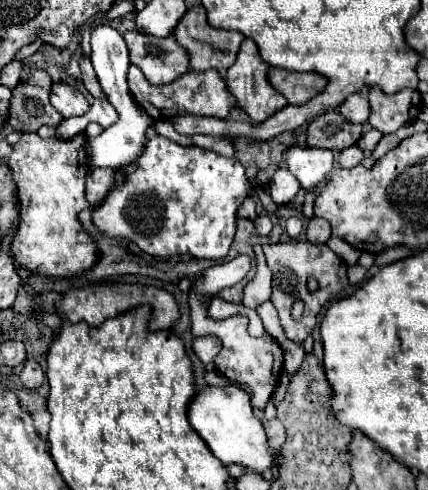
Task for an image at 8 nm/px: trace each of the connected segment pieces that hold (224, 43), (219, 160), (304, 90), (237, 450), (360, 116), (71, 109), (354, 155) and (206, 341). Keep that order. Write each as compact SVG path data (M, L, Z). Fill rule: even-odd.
M196 6L196 8L190 8L184 18L178 22L176 30L174 30L174 38L180 46L186 48L188 56L190 56L190 70L196 70L196 72L202 72L202 70L222 70L222 68L230 68L234 64L234 58L238 54L238 48L240 48L240 42L244 40L244 36L236 30L220 30L220 28L214 28L208 24L206 20L206 10L204 6Z
M154 136L154 138L150 138L146 142L146 150L144 150L144 154L136 162L132 162L132 164L120 168L120 170L116 170L114 188L110 190L110 194L106 196L106 200L94 210L92 220L94 220L94 224L104 234L128 238L128 240L132 240L134 244L138 244L144 252L148 252L154 258L166 258L166 256L176 256L176 254L190 254L192 258L220 260L220 258L226 258L228 256L228 250L230 250L232 240L234 240L234 234L236 234L236 212L238 212L238 208L240 208L240 204L244 202L246 196L248 196L248 182L246 182L244 166L234 156L222 156L222 154L218 154L214 150L204 150L200 146L182 146L182 144L172 142L172 140L164 138L164 136Z
M280 68L268 70L268 80L272 88L288 100L288 104L304 104L306 100L320 94L326 86L326 78L314 72L290 72Z
M228 384L224 388L206 386L198 390L188 406L188 420L192 428L204 438L204 442L218 460L236 462L240 466L246 466L248 472L258 472L258 474L272 468L274 450L268 448L264 426L252 414L250 396L242 388Z
M362 88L360 92L354 92L352 96L348 96L338 112L348 118L348 122L352 124L362 124L368 120L368 114L370 114L370 106L368 106L368 88Z
M54 84L52 94L50 94L50 102L64 118L84 116L90 110L88 98L68 84Z
M354 144L354 146L348 146L348 148L344 148L344 150L340 152L338 162L340 162L342 168L354 168L356 164L360 164L362 158L364 158L364 152Z
M200 336L200 338L194 338L192 348L194 348L194 354L204 364L210 364L210 362L214 362L216 354L222 350L222 342L216 340L214 336Z

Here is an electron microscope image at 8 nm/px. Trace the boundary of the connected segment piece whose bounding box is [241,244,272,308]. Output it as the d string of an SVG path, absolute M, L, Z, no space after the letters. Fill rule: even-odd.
M261 245L254 246L256 256L256 276L243 289L241 303L248 308L256 308L270 299L272 291L272 272L266 266Z

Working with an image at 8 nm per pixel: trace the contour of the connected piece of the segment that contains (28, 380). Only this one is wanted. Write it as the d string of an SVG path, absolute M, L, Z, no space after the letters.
M26 362L24 370L20 374L20 380L22 380L24 388L38 390L44 384L44 372L42 372L40 364L38 362Z

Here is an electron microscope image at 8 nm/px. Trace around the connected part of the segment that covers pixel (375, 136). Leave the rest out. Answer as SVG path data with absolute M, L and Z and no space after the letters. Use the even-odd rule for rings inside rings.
M370 130L370 132L366 132L366 134L358 140L358 146L360 146L362 150L374 150L374 146L380 142L380 138L382 138L382 134L380 134L378 130Z

